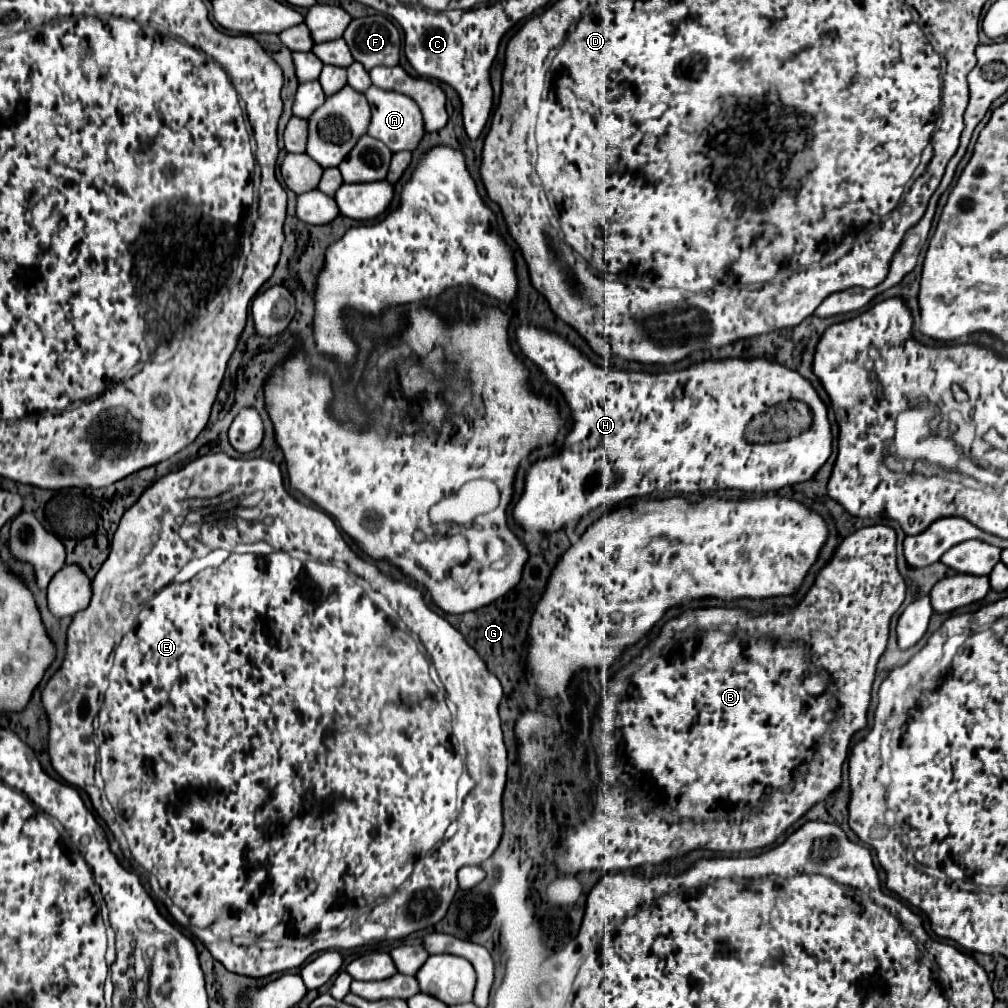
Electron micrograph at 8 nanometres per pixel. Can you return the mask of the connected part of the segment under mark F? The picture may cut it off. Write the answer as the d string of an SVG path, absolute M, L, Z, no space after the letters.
M383 14L351 20L343 38L351 48L353 58L361 62L365 70L399 64L401 36L395 24Z

